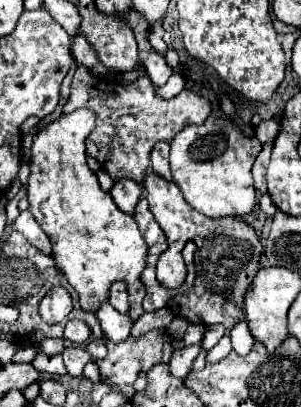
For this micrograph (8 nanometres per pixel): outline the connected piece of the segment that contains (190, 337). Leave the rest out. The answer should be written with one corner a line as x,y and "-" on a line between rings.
190,323
188,325
188,329
186,329
186,333
184,333
184,337
182,337
182,341
186,343
186,345
192,345
192,343
198,343
202,337
204,337
204,325
194,325
194,323

